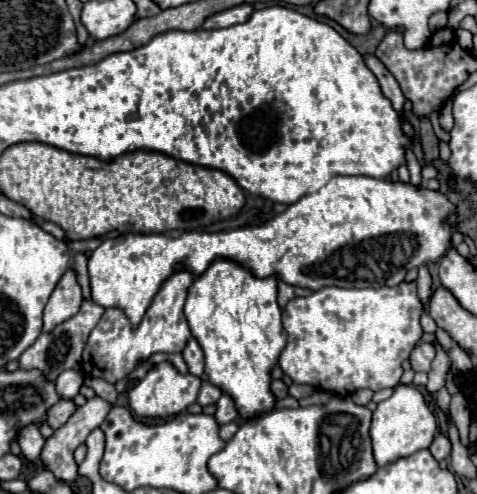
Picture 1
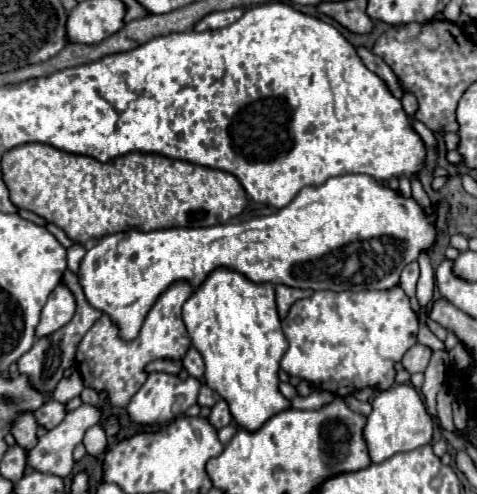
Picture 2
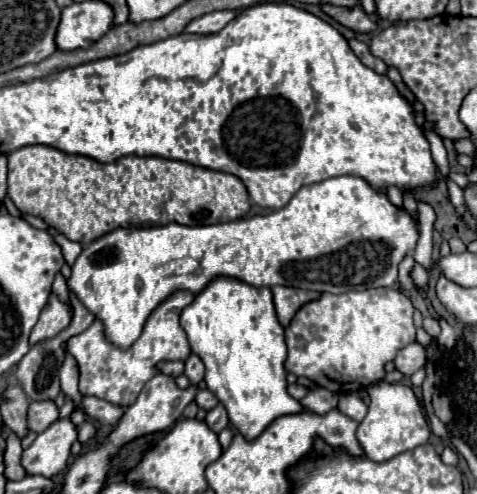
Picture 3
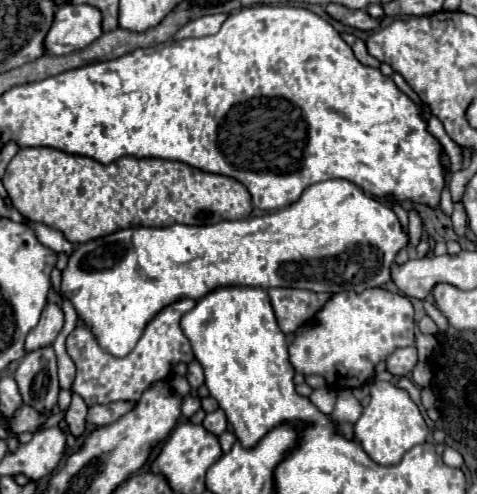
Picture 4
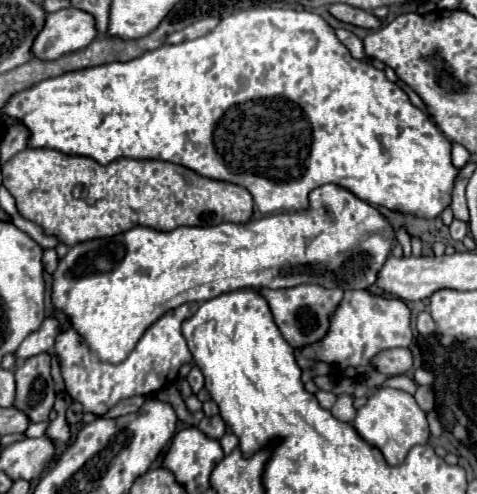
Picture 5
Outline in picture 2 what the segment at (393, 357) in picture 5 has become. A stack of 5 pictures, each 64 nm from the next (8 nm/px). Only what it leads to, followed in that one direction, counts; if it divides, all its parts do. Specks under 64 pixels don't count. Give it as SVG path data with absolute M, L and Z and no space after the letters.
M414 344L404 356L402 356L402 366L410 372L410 374L416 374L416 372L424 372L426 366L428 366L428 360L432 356L432 350L428 346L422 346L422 344Z

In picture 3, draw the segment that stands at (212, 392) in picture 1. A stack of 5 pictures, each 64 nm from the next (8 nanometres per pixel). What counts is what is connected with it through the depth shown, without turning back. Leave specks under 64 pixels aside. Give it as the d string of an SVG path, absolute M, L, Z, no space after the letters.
M198 390L198 392L196 392L196 402L198 402L198 406L204 408L204 410L212 410L212 408L218 404L216 396L214 396L210 390Z

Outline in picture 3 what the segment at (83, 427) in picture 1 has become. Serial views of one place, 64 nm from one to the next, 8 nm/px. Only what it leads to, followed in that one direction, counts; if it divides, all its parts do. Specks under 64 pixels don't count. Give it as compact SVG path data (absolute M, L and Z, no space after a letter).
M70 418L58 420L36 436L36 440L22 452L20 464L32 476L56 476L70 458L70 446L76 440L76 426Z

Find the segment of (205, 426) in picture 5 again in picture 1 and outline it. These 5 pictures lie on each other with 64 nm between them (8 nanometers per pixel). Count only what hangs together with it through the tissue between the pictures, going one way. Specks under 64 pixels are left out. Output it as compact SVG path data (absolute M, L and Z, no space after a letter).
M222 394L222 398L220 398L218 404L216 404L216 414L214 414L214 418L216 418L216 422L218 422L220 426L224 426L224 424L228 424L228 422L234 422L234 420L238 418L236 406L234 406L234 402L232 402L230 396Z

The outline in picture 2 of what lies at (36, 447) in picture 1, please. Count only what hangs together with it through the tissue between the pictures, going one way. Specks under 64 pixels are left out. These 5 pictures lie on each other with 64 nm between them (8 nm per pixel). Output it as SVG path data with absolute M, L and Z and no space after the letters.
M22 412L14 422L12 422L12 436L22 448L32 448L36 444L36 420L30 412Z

